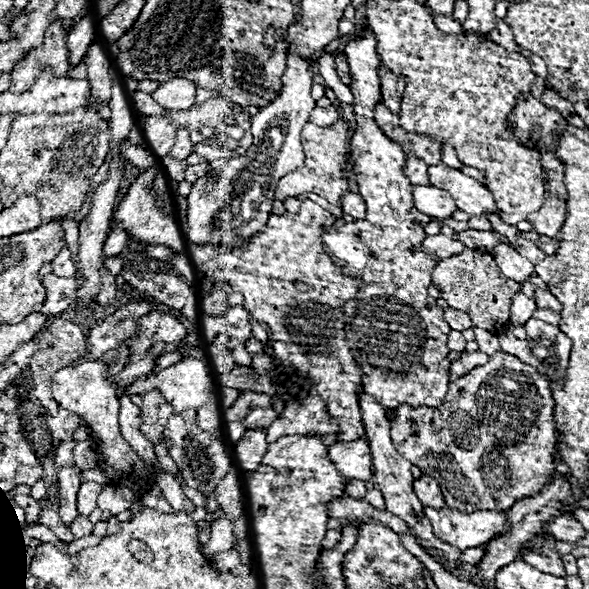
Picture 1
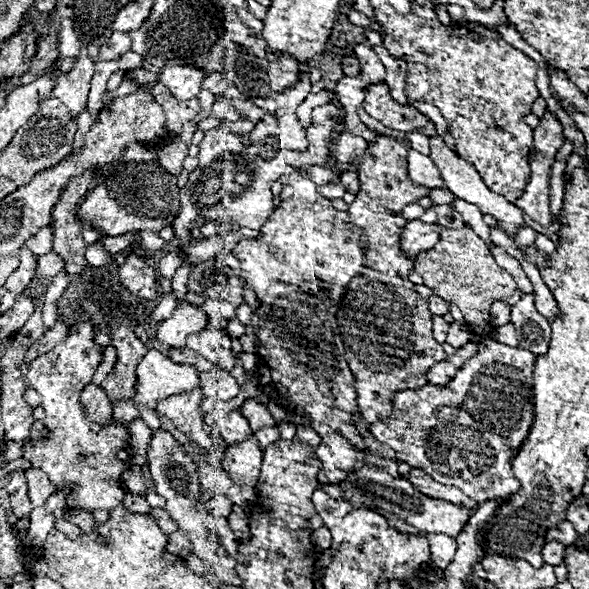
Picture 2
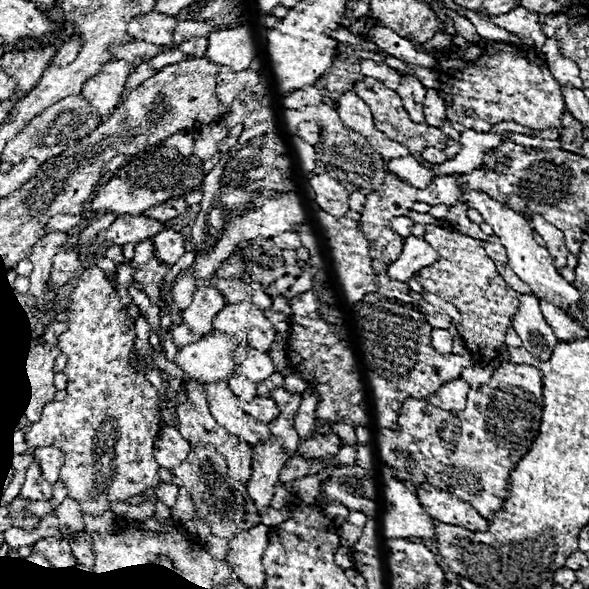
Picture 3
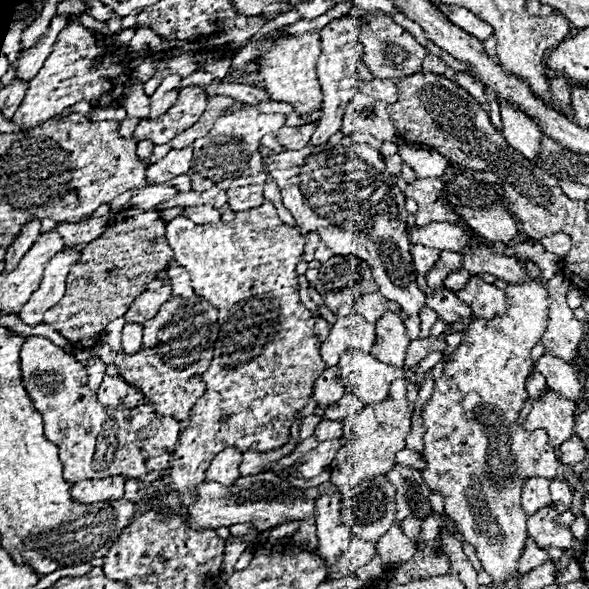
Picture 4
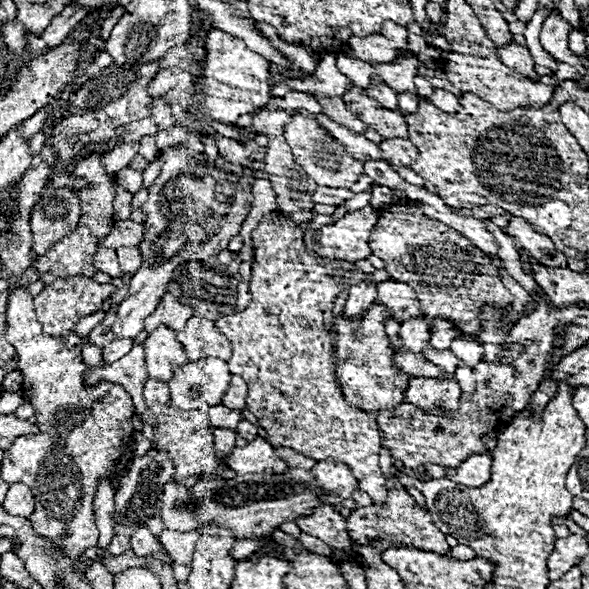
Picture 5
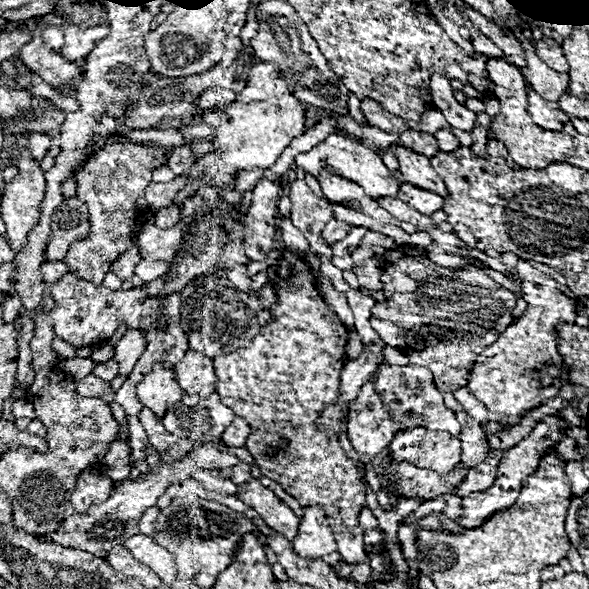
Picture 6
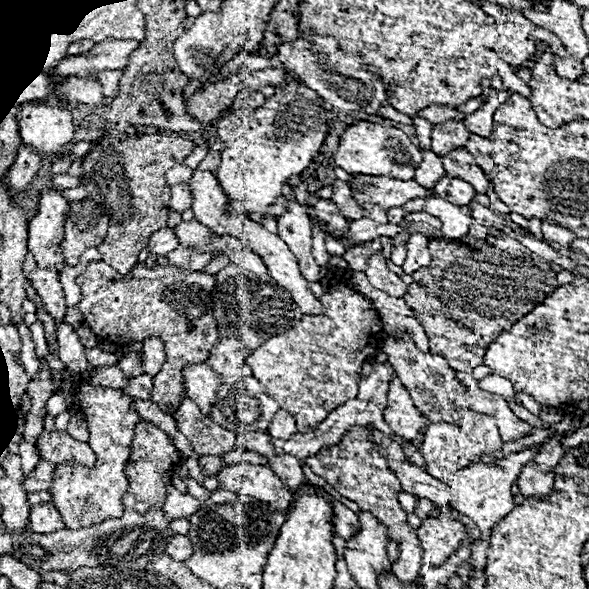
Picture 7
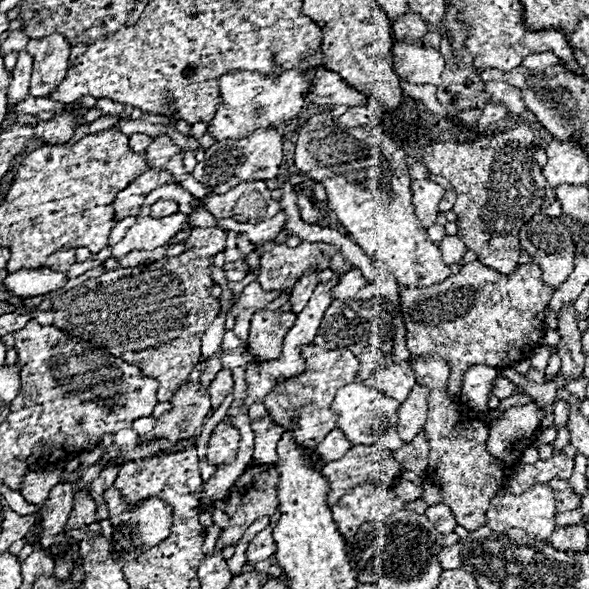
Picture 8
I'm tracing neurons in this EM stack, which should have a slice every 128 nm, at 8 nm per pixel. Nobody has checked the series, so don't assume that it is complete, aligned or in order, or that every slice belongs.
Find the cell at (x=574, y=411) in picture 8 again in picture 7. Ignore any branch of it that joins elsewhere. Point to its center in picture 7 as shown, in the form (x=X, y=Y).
(x=29, y=360)

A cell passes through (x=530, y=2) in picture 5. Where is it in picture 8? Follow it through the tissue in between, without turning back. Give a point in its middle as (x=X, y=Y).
(x=49, y=55)

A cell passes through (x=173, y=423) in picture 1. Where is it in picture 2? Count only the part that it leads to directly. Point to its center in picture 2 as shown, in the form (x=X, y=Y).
(x=175, y=474)

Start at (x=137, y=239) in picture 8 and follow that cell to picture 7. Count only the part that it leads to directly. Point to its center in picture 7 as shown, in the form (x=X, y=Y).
(x=457, y=219)

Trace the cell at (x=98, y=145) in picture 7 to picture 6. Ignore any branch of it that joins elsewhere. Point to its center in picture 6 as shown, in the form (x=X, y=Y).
(x=113, y=182)

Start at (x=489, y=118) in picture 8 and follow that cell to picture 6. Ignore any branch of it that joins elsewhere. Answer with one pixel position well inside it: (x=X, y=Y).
(x=48, y=64)

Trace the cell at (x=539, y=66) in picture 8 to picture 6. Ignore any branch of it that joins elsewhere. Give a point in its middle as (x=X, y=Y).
(x=54, y=37)

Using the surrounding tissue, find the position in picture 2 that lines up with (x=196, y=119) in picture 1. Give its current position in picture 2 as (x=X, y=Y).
(x=198, y=114)

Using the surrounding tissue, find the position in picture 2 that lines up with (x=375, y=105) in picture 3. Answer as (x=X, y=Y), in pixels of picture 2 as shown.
(x=369, y=92)

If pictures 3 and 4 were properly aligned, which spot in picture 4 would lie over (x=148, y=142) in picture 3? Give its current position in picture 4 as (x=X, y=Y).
(x=464, y=160)

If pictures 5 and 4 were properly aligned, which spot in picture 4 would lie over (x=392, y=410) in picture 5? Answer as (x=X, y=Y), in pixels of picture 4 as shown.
(x=158, y=421)

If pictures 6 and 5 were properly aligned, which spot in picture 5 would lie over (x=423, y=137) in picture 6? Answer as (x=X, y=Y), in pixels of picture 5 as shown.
(x=392, y=93)

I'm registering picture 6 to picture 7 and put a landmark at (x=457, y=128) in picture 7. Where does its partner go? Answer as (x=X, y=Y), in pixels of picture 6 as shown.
(x=427, y=140)

